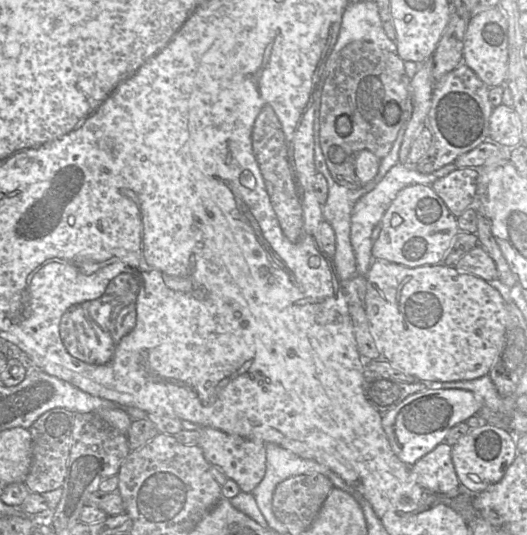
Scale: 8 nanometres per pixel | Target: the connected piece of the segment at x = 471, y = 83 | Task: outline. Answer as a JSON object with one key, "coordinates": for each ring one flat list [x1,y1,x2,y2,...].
{"coordinates":[[464,62,435,81,431,108,427,116,427,124,425,125,431,131,432,144,427,154,415,165,416,170,423,174,433,173,448,164,454,163,460,155,490,140,490,117,494,106,489,101,489,89]]}

